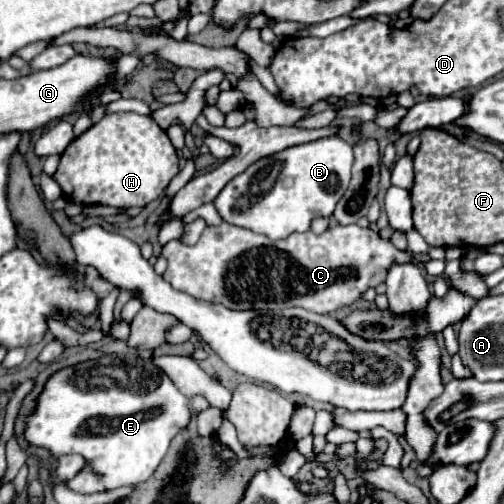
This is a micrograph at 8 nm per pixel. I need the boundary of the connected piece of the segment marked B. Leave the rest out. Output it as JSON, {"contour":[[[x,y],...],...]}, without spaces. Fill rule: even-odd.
{"contour":[[[322,137],[294,145],[252,163],[220,191],[214,205],[226,223],[262,233],[270,239],[304,233],[310,231],[316,217],[330,217],[334,213],[336,203],[348,189],[352,161],[352,145],[340,137]]]}

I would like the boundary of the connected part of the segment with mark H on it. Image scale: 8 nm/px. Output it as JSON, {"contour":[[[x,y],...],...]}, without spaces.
{"contour":[[[110,113],[66,147],[52,179],[76,205],[146,207],[164,195],[178,171],[176,149],[154,119],[138,113]]]}

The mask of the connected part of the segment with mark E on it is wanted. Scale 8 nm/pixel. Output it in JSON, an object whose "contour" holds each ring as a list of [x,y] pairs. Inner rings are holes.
{"contour":[[[104,355],[94,361],[64,367],[48,377],[42,393],[36,399],[36,409],[26,417],[24,439],[28,445],[46,449],[52,457],[52,467],[58,465],[60,457],[80,453],[86,459],[86,465],[66,481],[66,487],[76,493],[92,495],[146,481],[164,459],[174,435],[188,425],[190,415],[190,399],[182,395],[172,379],[150,359],[120,359],[114,355]]]}

